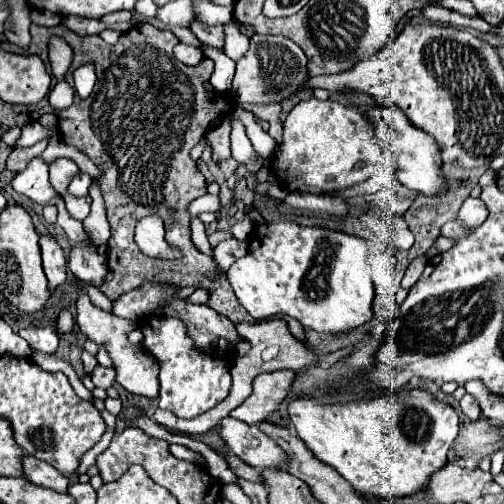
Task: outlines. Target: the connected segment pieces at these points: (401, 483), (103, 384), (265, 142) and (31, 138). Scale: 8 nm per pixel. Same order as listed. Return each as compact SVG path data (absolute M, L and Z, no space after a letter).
M420 387L396 393L374 393L374 397L358 397L346 403L326 403L312 395L300 395L290 401L288 415L298 437L320 461L332 465L358 493L380 499L418 493L428 483L428 477L448 463L448 451L458 437L456 411Z
M96 367L94 371L92 371L92 381L94 381L94 385L96 387L100 387L100 389L110 389L110 387L114 387L114 381L116 381L116 371L114 369L104 369L104 367Z
M234 105L232 107L232 115L238 115L238 119L242 119L242 123L246 125L246 131L250 133L248 139L252 143L252 147L264 157L264 159L270 159L272 157L272 151L276 147L276 141L256 123L254 115L250 115L248 111L244 111L240 105Z
M30 121L24 129L22 129L22 135L16 143L16 147L28 147L28 145L34 145L38 141L44 141L44 139L52 139L58 135L58 129L56 127L48 127L48 125L42 125L38 121Z

